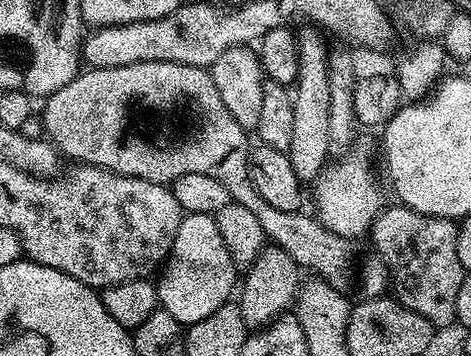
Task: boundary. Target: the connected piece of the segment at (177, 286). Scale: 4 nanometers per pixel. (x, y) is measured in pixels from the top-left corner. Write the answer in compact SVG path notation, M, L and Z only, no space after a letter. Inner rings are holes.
M184 214L177 229L177 237L173 237L171 251L157 275L159 306L173 317L177 317L177 321L184 325L205 321L209 313L217 313L217 309L221 309L221 305L232 298L237 287L235 274L237 274L236 265L229 257L229 249L225 249L225 241L221 241L221 229L217 229L215 216Z

